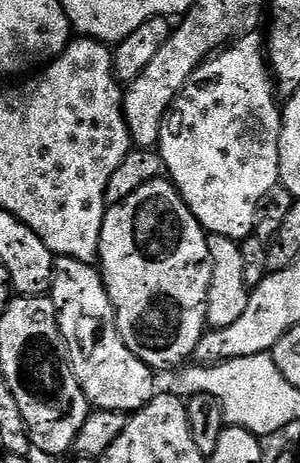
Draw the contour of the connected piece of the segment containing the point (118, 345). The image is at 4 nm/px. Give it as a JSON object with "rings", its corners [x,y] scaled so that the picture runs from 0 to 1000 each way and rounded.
{"rings":[[[243,553],[197,555],[187,587],[173,594],[167,637],[187,654],[203,702],[240,700],[237,732],[263,767],[267,760],[280,767],[273,819],[297,857],[310,866],[333,864],[320,868],[350,881],[417,886],[450,886],[500,870],[527,847],[520,812],[507,806],[503,790],[477,778],[483,771],[403,717],[400,702],[387,695],[387,665],[373,659],[337,581],[317,568],[250,562]]]}

